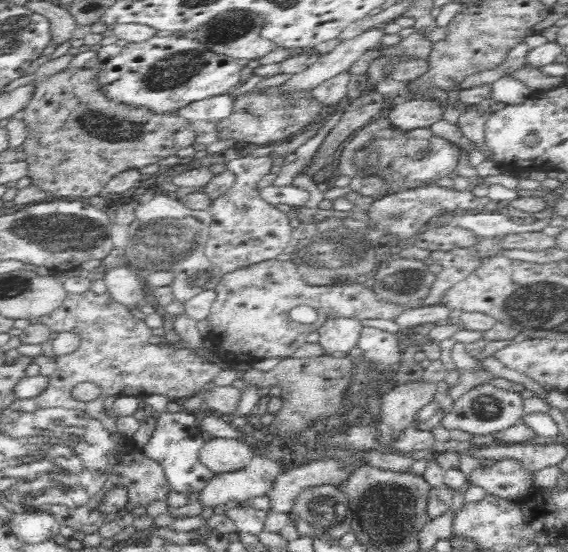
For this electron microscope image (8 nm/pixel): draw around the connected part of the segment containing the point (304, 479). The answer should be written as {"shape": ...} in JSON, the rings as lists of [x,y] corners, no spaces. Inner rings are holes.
{"shape":[[[342,456],[327,461],[311,461],[307,465],[289,469],[278,475],[270,491],[266,493],[270,499],[270,509],[288,514],[302,490],[316,485],[342,488],[347,477],[350,477],[350,470],[342,461]]]}

